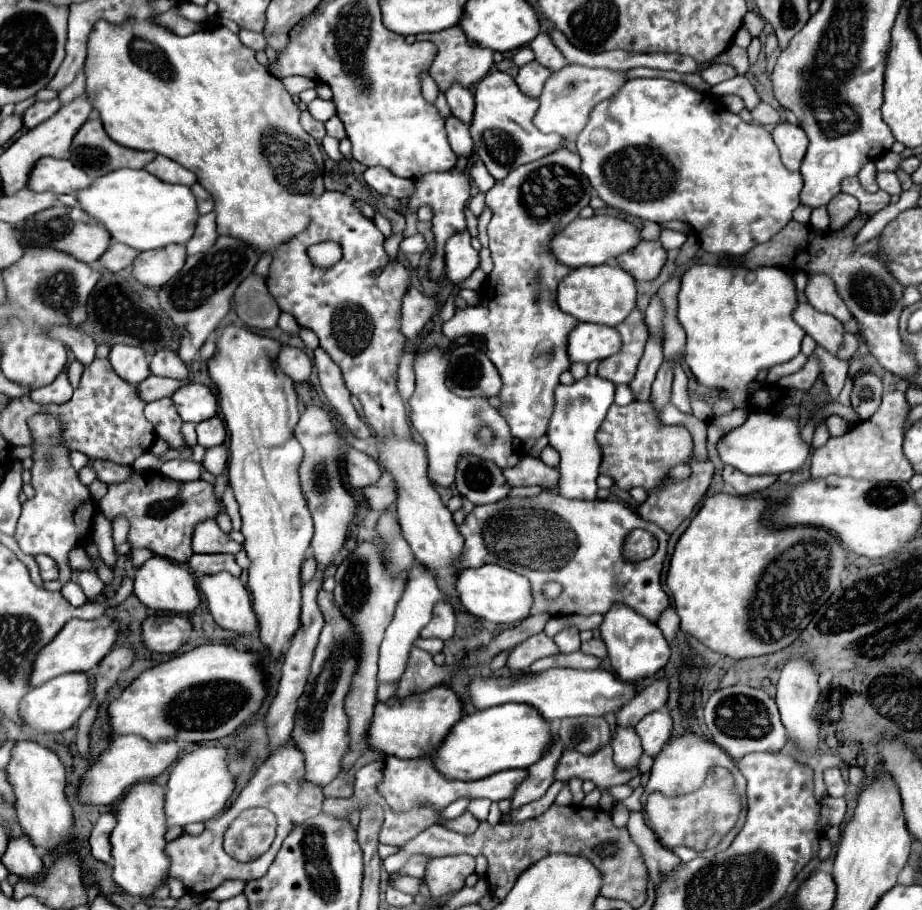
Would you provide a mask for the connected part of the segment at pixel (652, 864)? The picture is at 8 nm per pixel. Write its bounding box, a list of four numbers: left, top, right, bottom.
[628,811,680,885]

